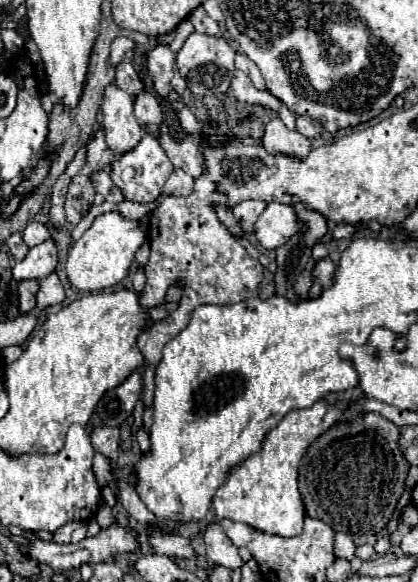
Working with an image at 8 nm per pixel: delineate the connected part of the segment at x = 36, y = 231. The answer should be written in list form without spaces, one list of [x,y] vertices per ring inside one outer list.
[[[30,222],[26,226],[26,230],[22,232],[22,236],[24,236],[24,242],[28,246],[36,246],[36,244],[40,244],[40,242],[50,238],[50,230],[42,222]]]

